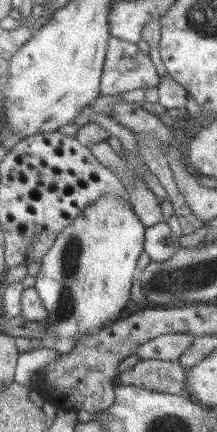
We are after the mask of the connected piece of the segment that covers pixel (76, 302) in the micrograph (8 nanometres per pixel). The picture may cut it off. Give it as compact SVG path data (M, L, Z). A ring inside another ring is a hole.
M102 195L94 202L88 203L68 227L60 230L52 246L41 258L33 286L47 310L44 320L47 338L72 338L75 343L82 335L120 318L120 312L128 304L129 290L138 272L137 262L143 253L144 229L145 226L134 214L128 201L112 195Z

